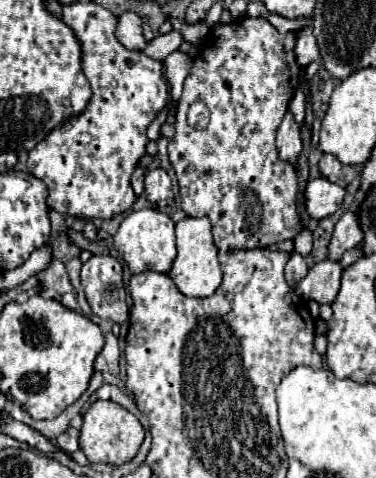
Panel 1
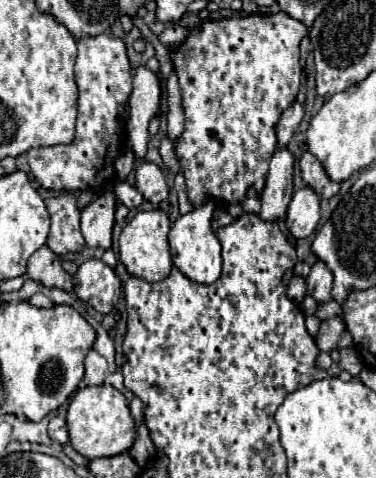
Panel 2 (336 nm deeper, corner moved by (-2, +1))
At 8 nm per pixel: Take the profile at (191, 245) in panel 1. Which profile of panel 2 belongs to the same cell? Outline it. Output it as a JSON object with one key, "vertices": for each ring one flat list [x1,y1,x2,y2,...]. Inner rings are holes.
{"vertices":[[207,201,203,207,197,207,195,211,181,215,169,233,169,245,171,245,171,255,175,267,187,275,191,281,197,283,215,283,221,275,221,243,215,237,211,229,211,215,215,211,215,203]]}

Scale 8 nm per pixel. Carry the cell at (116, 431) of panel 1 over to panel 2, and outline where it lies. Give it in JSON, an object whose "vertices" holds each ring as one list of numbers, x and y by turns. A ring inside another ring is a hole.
{"vertices":[[111,385,81,387,67,405,67,431,73,449,87,459,113,457,131,449,135,441,135,421,129,411,129,401]]}

